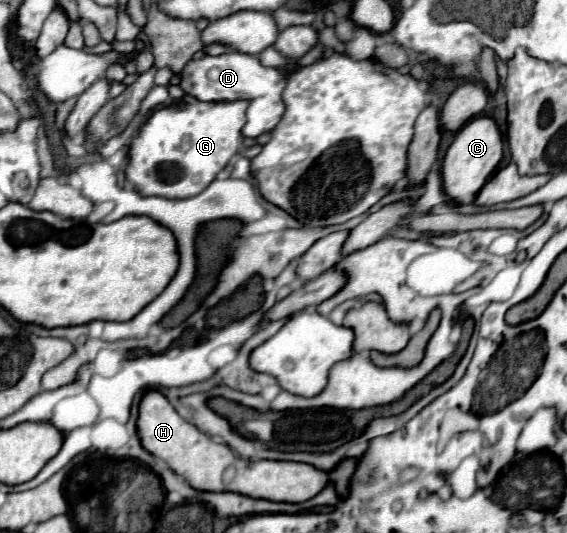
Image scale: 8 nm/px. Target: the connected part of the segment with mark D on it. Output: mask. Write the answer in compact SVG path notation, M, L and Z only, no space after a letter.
M230 51L218 57L198 57L192 59L184 71L180 73L182 81L180 87L184 93L196 97L198 101L204 103L230 103L238 99L246 99L250 105L246 109L246 125L242 127L244 137L258 137L266 131L272 131L278 121L284 115L284 101L282 101L282 91L286 87L286 77L274 69L274 67L264 67L256 55L246 55L240 51Z

